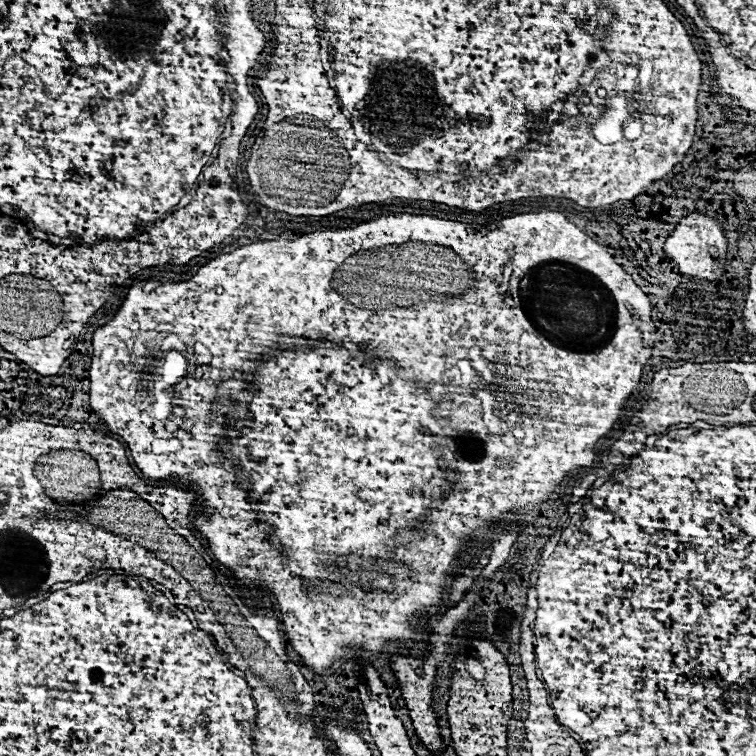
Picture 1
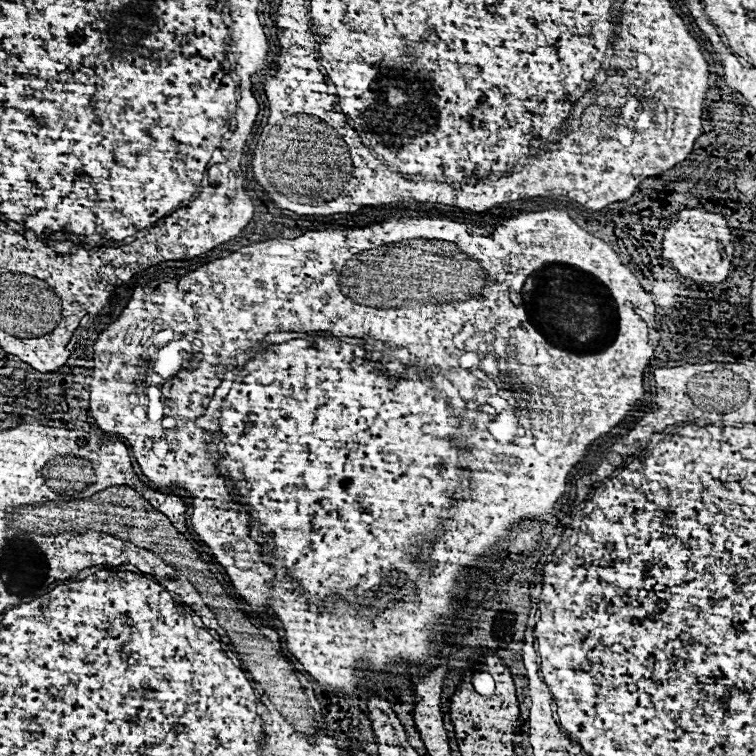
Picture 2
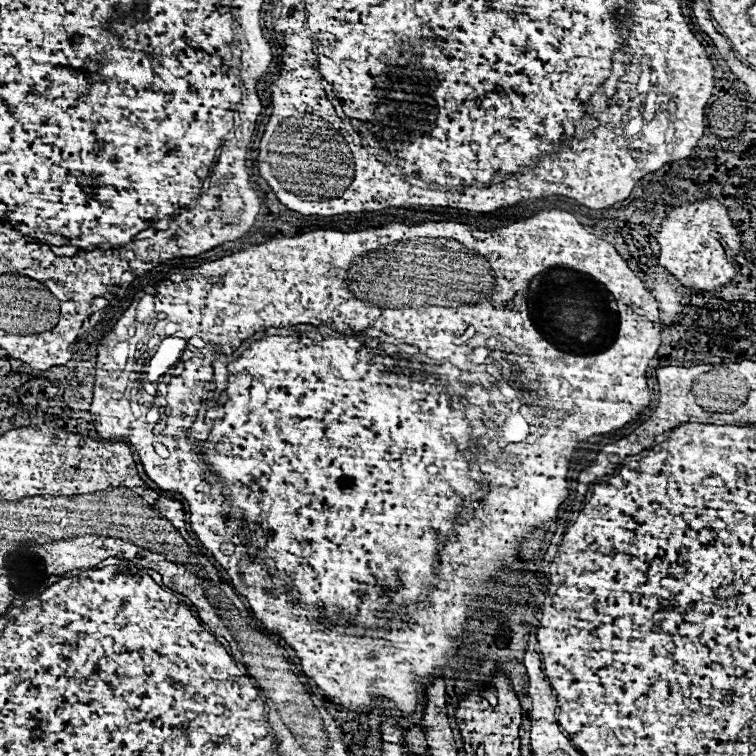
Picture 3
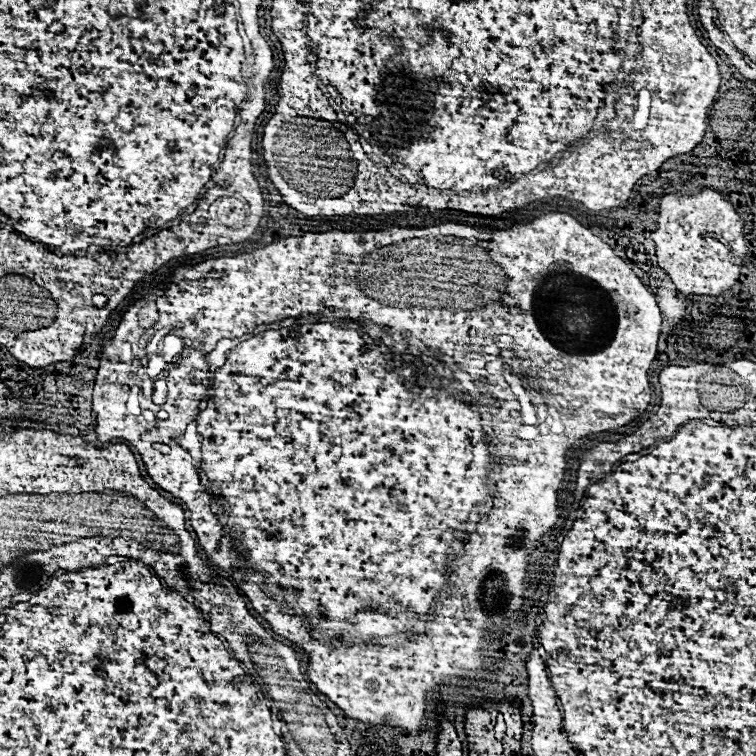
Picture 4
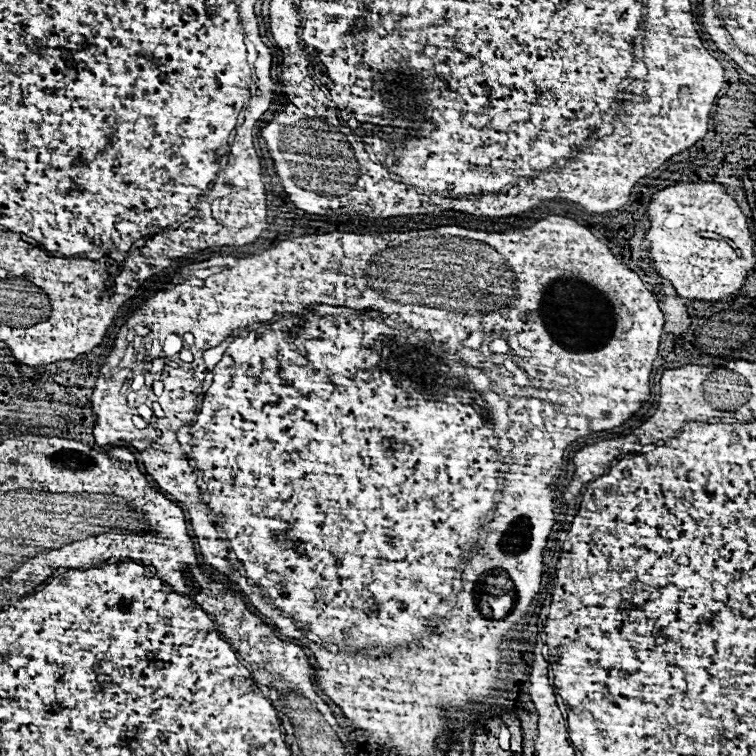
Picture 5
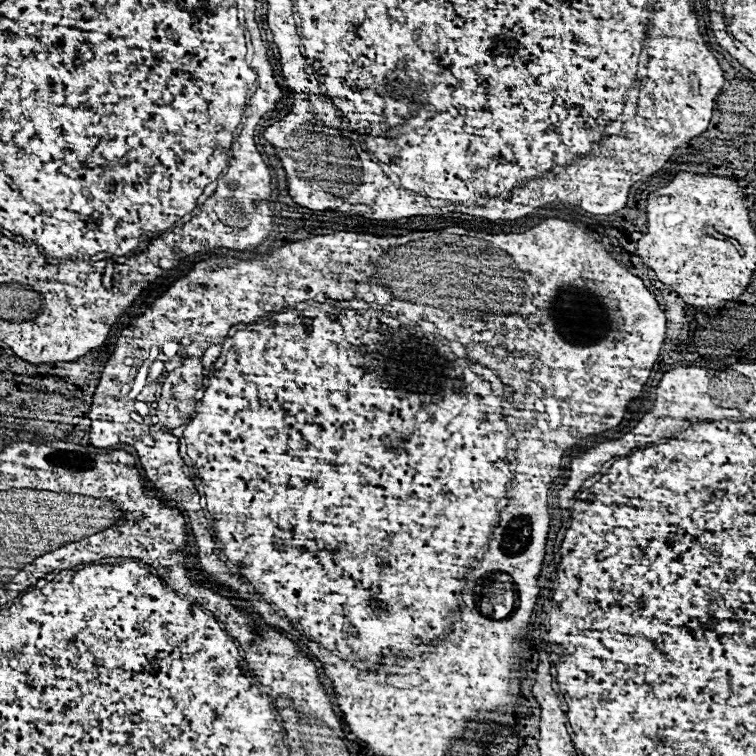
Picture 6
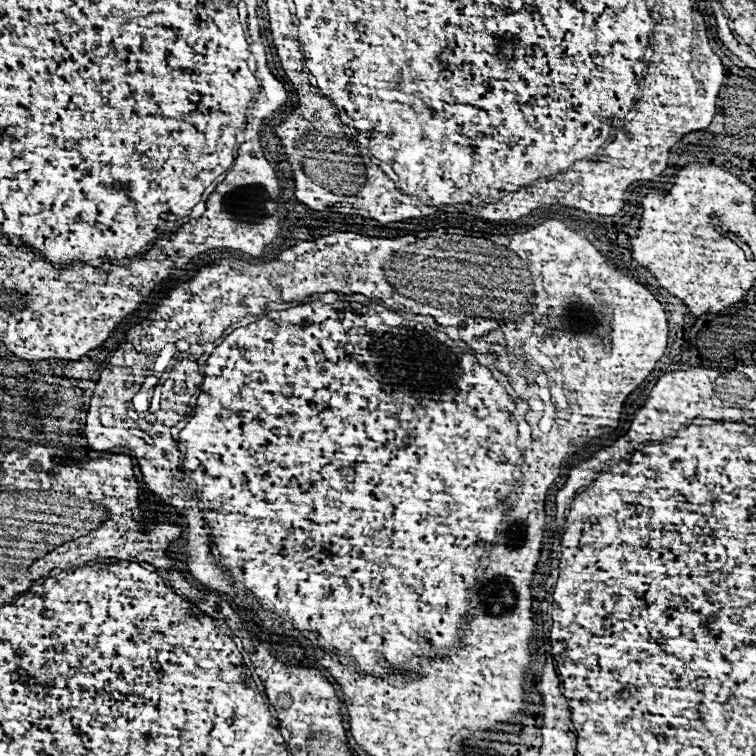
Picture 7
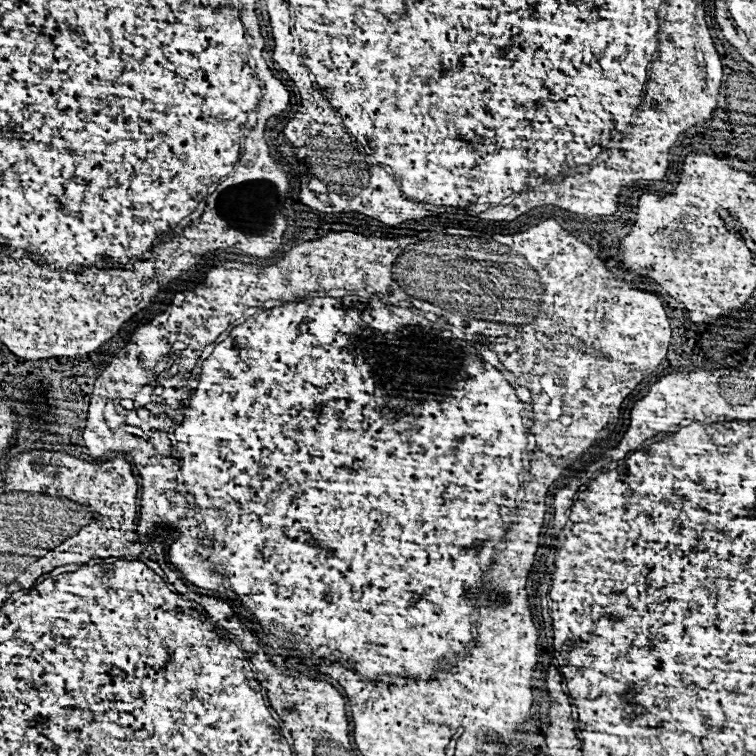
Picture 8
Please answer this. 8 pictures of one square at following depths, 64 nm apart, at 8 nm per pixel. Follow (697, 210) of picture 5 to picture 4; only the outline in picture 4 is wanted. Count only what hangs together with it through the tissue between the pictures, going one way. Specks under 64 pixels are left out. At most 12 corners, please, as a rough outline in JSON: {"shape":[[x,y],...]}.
{"shape":[[716,190],[660,200],[658,266],[686,296],[718,296],[742,260],[710,232],[738,218]]}

